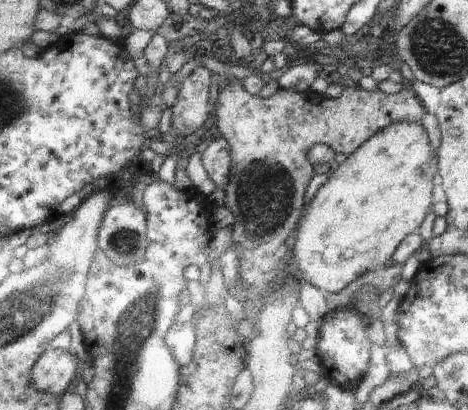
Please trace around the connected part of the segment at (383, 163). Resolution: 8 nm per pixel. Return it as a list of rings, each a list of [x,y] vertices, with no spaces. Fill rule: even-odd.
[[[402,121],[392,124],[392,126],[381,130],[377,135],[369,138],[353,155],[347,156],[346,160],[338,165],[338,170],[331,170],[328,175],[330,180],[318,190],[316,198],[314,198],[312,204],[310,204],[308,216],[304,218],[302,226],[298,229],[298,262],[300,262],[300,270],[302,270],[306,276],[310,276],[310,282],[312,282],[314,286],[318,286],[318,288],[321,288],[326,293],[338,294],[347,286],[350,286],[352,282],[362,278],[365,274],[389,265],[398,247],[400,247],[410,235],[418,231],[426,216],[432,211],[436,190],[435,178],[432,178],[432,176],[436,176],[436,174],[430,174],[428,168],[426,168],[428,162],[430,162],[430,158],[432,158],[432,146],[430,146],[428,134],[423,126],[418,124],[418,122]]]

